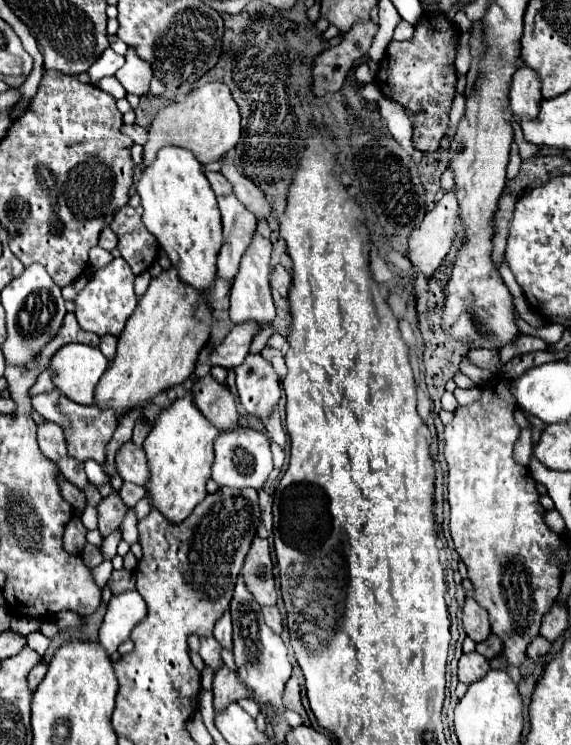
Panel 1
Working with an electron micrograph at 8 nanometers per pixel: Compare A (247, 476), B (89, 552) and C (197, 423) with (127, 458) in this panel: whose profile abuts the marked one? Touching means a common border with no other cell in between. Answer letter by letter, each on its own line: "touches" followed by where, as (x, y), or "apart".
A: apart
B: apart
C: touches (148, 465)

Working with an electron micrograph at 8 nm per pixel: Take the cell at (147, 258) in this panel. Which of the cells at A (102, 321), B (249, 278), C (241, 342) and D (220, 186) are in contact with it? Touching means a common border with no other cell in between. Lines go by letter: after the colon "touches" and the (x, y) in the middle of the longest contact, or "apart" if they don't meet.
A: touches (129, 265)
B: apart
C: apart
D: apart

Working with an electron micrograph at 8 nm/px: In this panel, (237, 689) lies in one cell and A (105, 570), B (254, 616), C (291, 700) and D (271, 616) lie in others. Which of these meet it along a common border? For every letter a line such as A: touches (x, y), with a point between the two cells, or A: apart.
A: apart
B: touches (245, 686)
C: apart
D: apart

